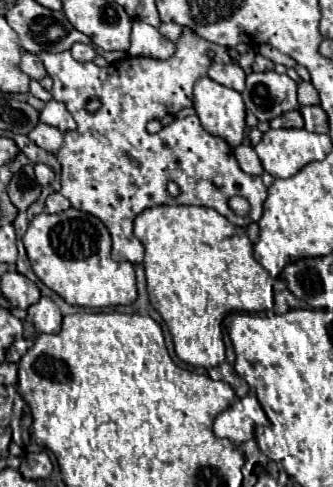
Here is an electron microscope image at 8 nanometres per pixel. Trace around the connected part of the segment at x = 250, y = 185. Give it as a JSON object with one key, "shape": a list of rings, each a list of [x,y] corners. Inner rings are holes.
{"shape":[[[183,30],[175,42],[175,54],[167,60],[127,56],[105,68],[93,62],[77,62],[71,52],[43,52],[41,60],[53,80],[53,98],[63,102],[77,122],[77,130],[65,132],[63,146],[57,152],[61,164],[61,194],[73,208],[97,216],[107,226],[113,240],[111,258],[115,262],[143,262],[143,244],[133,236],[133,220],[151,206],[175,202],[207,206],[231,224],[243,228],[261,218],[267,198],[267,188],[261,178],[243,172],[233,156],[233,148],[223,138],[205,132],[196,115],[175,118],[157,134],[145,130],[149,120],[161,120],[165,114],[191,108],[195,82],[207,76],[213,60],[229,62],[229,48],[207,42],[191,30]],[[209,52],[213,52],[213,58]],[[95,96],[101,106],[97,112],[87,112],[85,104]],[[169,180],[181,188],[177,200],[167,194]],[[235,194],[243,196],[251,206],[245,218],[237,216],[227,204]]]}

